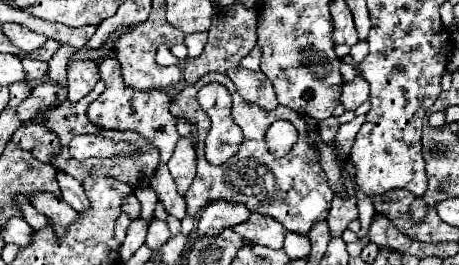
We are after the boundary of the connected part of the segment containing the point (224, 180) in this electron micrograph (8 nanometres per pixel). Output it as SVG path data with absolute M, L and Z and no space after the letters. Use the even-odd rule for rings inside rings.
M207 73L195 85L185 87L179 95L175 95L175 99L171 103L171 113L187 117L195 129L193 137L195 137L195 149L197 149L197 175L185 193L187 215L195 217L211 201L223 199L223 201L229 201L235 205L245 205L247 209L251 209L251 213L273 217L289 233L299 233L299 235L307 235L315 223L327 219L335 193L327 185L327 177L319 167L319 153L309 143L307 123L303 121L303 117L299 113L295 113L283 105L275 107L273 111L265 111L265 109L259 109L257 105L243 101L243 97L237 93L233 81L229 81L229 77L221 75L221 73ZM207 83L221 83L227 87L227 91L233 97L233 119L243 129L243 137L245 137L239 153L223 165L211 165L205 159L205 137L209 133L211 123L209 123L209 115L197 103L197 91ZM279 119L291 121L299 131L299 141L283 157L271 155L271 151L265 145L265 133L267 133L269 125Z

